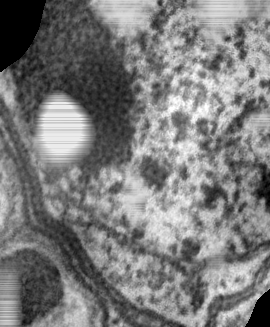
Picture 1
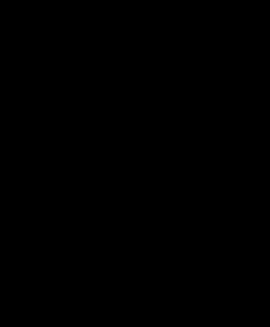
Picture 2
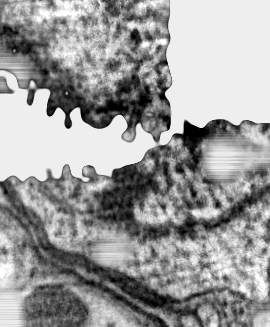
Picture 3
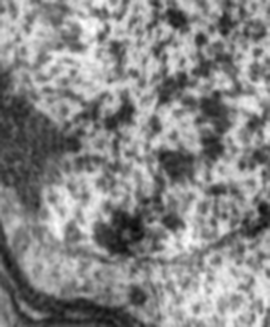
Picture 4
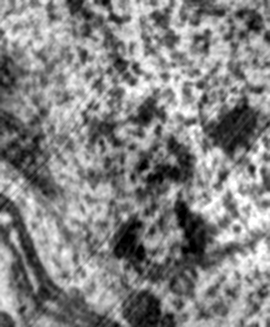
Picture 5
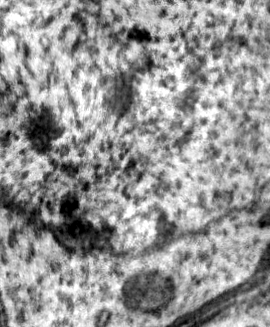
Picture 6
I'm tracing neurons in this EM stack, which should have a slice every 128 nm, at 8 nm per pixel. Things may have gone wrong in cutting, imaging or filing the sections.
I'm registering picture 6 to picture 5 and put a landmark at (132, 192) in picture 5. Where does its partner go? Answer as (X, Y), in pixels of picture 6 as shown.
(148, 186)

